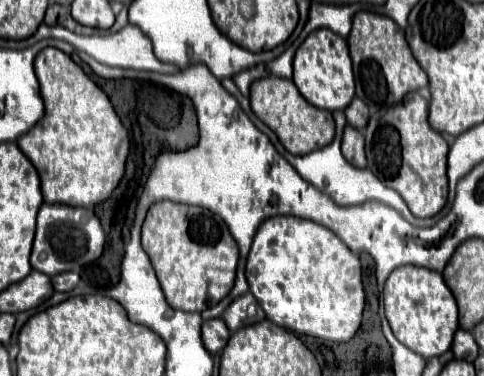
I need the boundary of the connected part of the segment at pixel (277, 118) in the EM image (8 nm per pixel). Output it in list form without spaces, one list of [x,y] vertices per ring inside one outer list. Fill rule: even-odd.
[[[267,76],[267,78],[255,80],[251,84],[251,108],[253,108],[255,116],[263,124],[267,124],[277,134],[281,144],[293,154],[299,154],[299,156],[309,154],[309,152],[329,144],[335,136],[333,116],[327,110],[321,110],[321,108],[315,108],[313,104],[309,104],[301,96],[297,86],[287,78]]]

